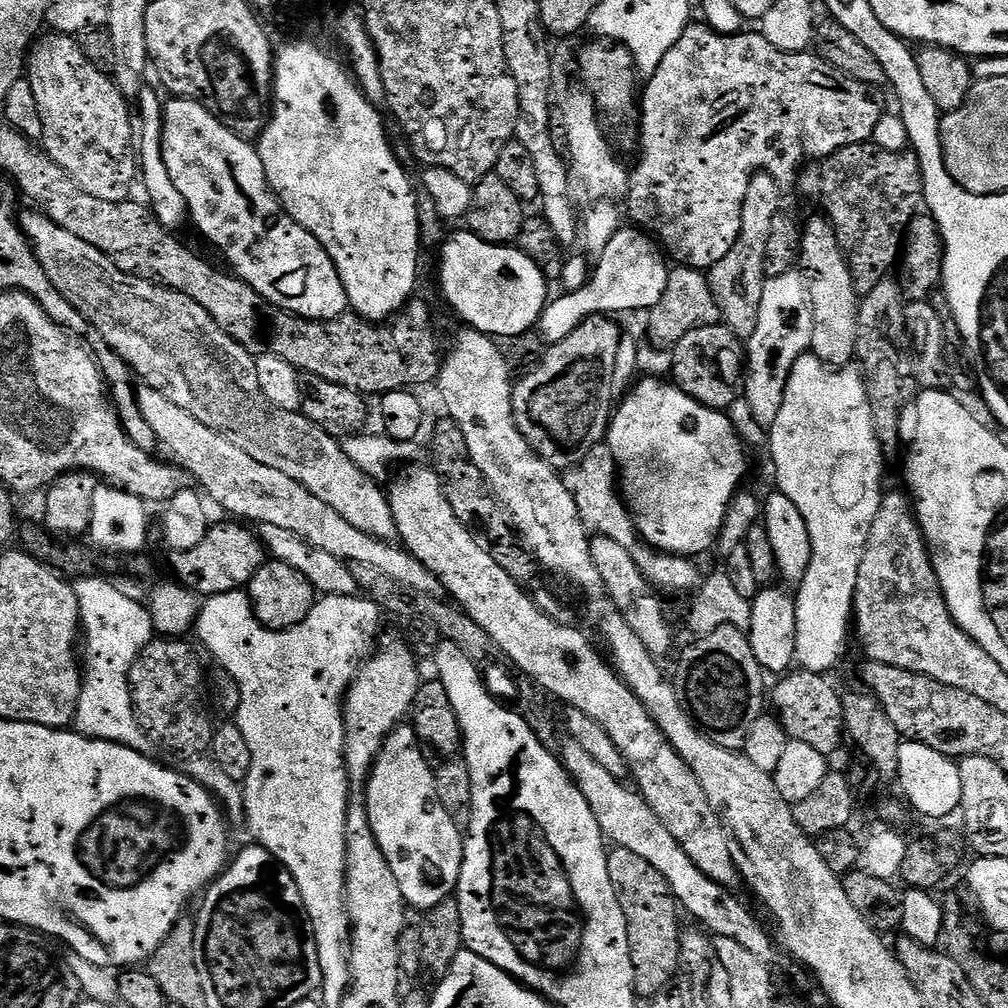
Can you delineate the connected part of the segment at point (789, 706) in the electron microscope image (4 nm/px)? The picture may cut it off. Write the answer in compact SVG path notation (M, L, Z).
M792 670L787 673L776 684L776 689L771 689L770 704L774 709L774 715L779 720L780 725L786 730L789 740L806 742L806 746L814 746L823 756L832 758L840 748L840 743L846 740L846 725L844 722L844 710L840 701L841 693L836 692L834 685L828 681L827 675L818 672L805 672L803 670Z

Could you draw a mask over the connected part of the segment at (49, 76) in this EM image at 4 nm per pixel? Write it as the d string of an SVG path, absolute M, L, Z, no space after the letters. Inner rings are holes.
M63 34L46 36L37 39L26 56L26 78L30 86L34 86L38 114L42 114L44 151L74 178L74 182L78 182L78 186L82 186L82 190L86 190L86 194L106 198L106 202L129 199L133 195L132 183L138 180L138 152L134 147L134 116L128 113L124 93L109 73L94 70L94 66L86 62L86 54L82 54L73 37Z

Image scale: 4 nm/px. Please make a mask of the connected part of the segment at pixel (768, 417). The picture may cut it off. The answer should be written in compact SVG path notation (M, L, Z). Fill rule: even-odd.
M793 270L768 276L762 290L762 306L758 310L758 330L746 340L746 379L742 393L761 429L771 429L774 418L778 418L790 370L794 362L811 349L813 334L814 314L804 273Z

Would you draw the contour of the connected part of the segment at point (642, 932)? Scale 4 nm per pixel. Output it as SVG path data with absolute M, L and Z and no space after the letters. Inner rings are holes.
M613 847L608 854L610 882L616 888L616 897L626 918L628 941L632 943L632 965L637 997L655 998L681 971L680 928L681 909L676 903L672 887L640 855L625 848Z

